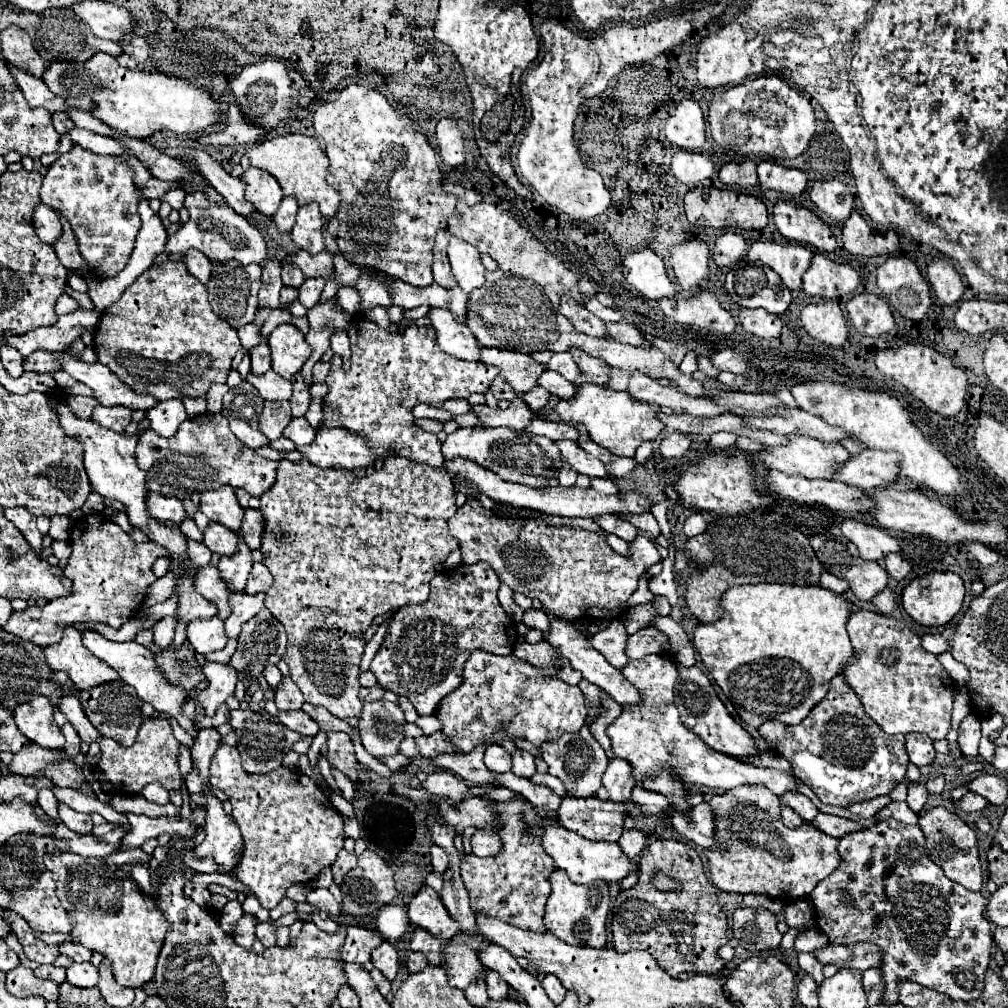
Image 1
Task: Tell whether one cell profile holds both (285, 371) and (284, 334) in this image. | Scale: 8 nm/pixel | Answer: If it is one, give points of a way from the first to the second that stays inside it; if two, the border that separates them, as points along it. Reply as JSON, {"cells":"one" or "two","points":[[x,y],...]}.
{"cells":"one","points":[[281,361]]}

